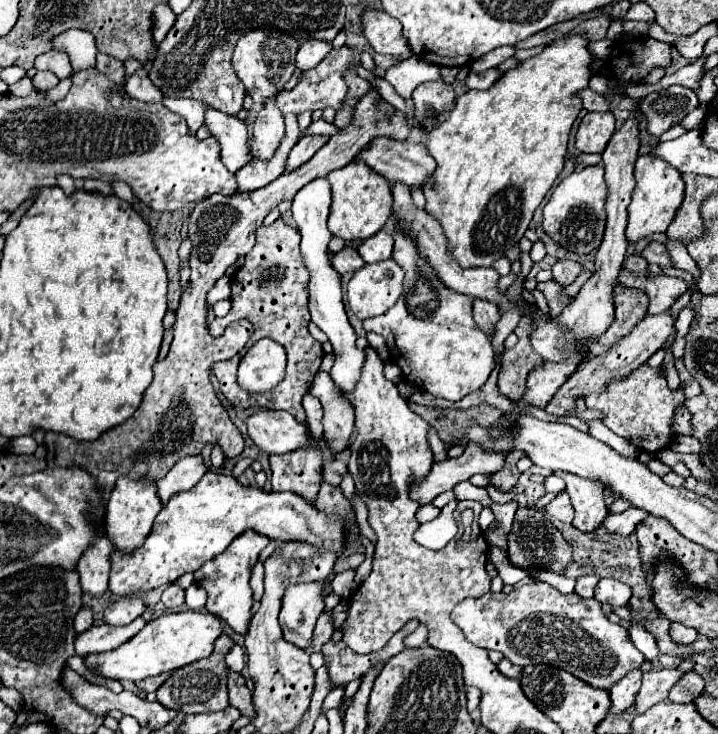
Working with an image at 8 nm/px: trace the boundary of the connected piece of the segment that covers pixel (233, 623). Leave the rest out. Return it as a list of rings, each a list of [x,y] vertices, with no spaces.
[[[246,530],[244,534],[232,540],[232,546],[228,546],[228,550],[208,560],[204,566],[200,566],[200,570],[194,572],[196,584],[200,584],[208,592],[206,610],[222,618],[232,630],[240,634],[246,634],[250,622],[250,608],[252,608],[252,590],[248,586],[250,572],[258,560],[258,554],[266,548],[266,544],[268,544],[268,536],[258,534],[256,530]]]

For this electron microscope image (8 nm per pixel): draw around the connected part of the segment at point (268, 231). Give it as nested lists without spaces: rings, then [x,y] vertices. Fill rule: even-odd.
[[[278,218],[274,224],[270,224],[266,228],[256,230],[254,250],[246,256],[244,264],[232,276],[232,296],[230,296],[232,308],[224,318],[214,318],[208,326],[210,334],[220,336],[226,330],[226,326],[234,320],[246,318],[254,324],[254,334],[248,340],[246,348],[242,352],[238,352],[234,358],[230,358],[226,362],[218,362],[212,368],[212,374],[218,378],[224,398],[230,402],[230,406],[236,412],[240,410],[240,402],[256,402],[256,406],[260,406],[260,408],[286,410],[298,422],[306,422],[306,414],[302,408],[302,396],[310,390],[312,374],[316,374],[316,370],[320,368],[324,350],[322,350],[322,344],[318,340],[314,340],[308,332],[308,322],[310,322],[308,288],[306,288],[308,286],[308,270],[304,268],[298,246],[300,246],[298,230],[294,230],[292,226],[286,226],[282,222],[282,218]],[[264,336],[274,338],[276,342],[280,342],[286,348],[286,354],[288,354],[286,376],[280,382],[280,386],[276,386],[276,390],[272,390],[270,394],[248,394],[236,382],[236,366],[238,366],[240,358],[244,356],[244,352]]]

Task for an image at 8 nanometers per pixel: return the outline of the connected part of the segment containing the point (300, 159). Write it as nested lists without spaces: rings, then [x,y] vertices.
[[[302,136],[286,158],[284,174],[290,174],[296,168],[300,168],[302,164],[306,164],[326,142],[328,142],[328,138],[324,138],[324,136]]]

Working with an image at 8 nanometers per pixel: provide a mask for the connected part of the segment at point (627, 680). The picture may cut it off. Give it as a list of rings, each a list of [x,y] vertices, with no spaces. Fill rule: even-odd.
[[[630,670],[624,678],[620,678],[612,688],[610,688],[610,698],[612,698],[612,708],[610,712],[620,714],[622,710],[626,710],[628,706],[634,704],[634,698],[640,690],[640,682],[642,682],[642,670]]]

